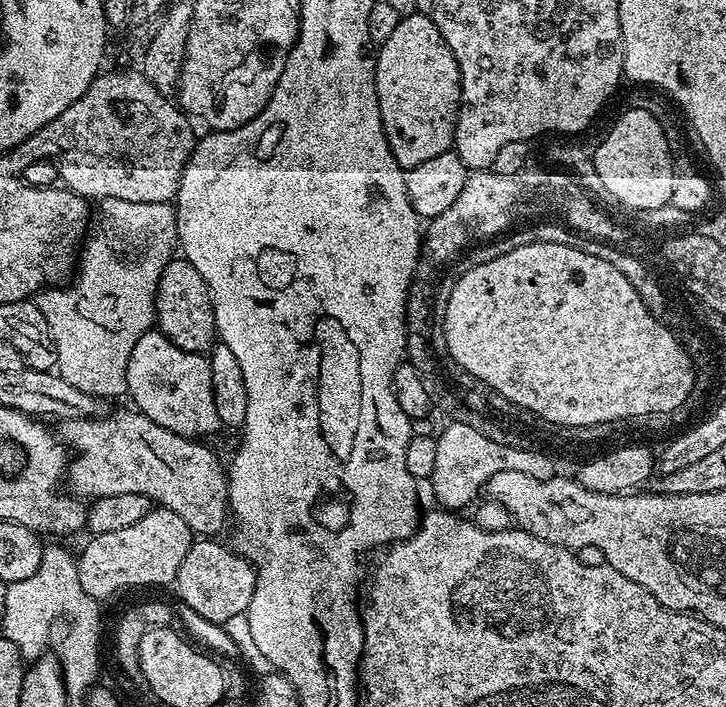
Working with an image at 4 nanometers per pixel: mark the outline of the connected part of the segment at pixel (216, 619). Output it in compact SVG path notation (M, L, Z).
M200 538L190 546L186 558L182 558L182 566L178 566L178 574L174 581L174 589L180 595L180 600L196 616L216 626L222 626L234 614L245 614L250 606L250 598L254 598L254 586L256 585L256 570L252 563L233 550L227 543L219 544L216 538Z

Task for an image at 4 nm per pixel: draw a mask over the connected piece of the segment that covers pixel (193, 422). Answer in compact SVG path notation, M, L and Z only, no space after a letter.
M153 330L138 338L130 354L130 366L126 366L126 382L127 395L136 403L133 405L158 426L189 438L208 438L204 436L221 431L218 410L214 410L208 356L174 346L163 332Z

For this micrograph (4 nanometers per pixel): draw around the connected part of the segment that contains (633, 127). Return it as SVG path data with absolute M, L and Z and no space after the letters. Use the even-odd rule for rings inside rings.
M632 108L624 112L612 124L612 129L604 136L600 145L595 145L593 155L595 179L600 179L599 187L607 195L613 195L618 202L634 210L655 210L671 205L677 171L674 167L672 151L668 149L668 139L664 133L664 124L652 112L644 108Z

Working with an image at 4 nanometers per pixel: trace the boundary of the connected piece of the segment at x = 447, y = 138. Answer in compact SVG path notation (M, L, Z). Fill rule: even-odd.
M419 14L403 17L394 29L394 34L390 34L390 38L386 38L386 42L379 45L374 59L382 126L386 142L401 168L407 170L422 166L422 162L438 158L438 154L449 151L456 138L456 116L460 113L460 71L458 62L450 46L446 46L436 21L431 16Z

